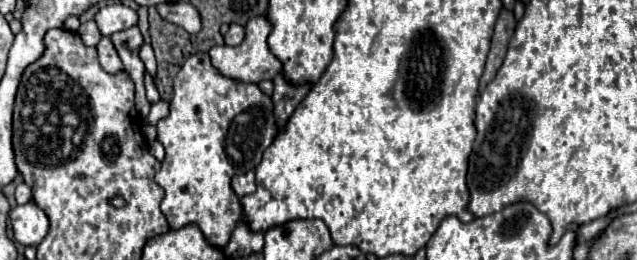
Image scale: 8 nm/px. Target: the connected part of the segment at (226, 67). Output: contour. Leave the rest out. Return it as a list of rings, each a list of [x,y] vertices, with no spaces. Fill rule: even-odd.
[[[252,17],[246,25],[246,39],[242,41],[242,45],[238,47],[212,47],[210,49],[210,61],[212,61],[212,67],[232,79],[232,81],[242,81],[242,83],[260,83],[264,79],[274,79],[280,69],[282,69],[282,63],[270,53],[268,49],[268,33],[270,33],[270,23],[266,21],[266,17]]]

